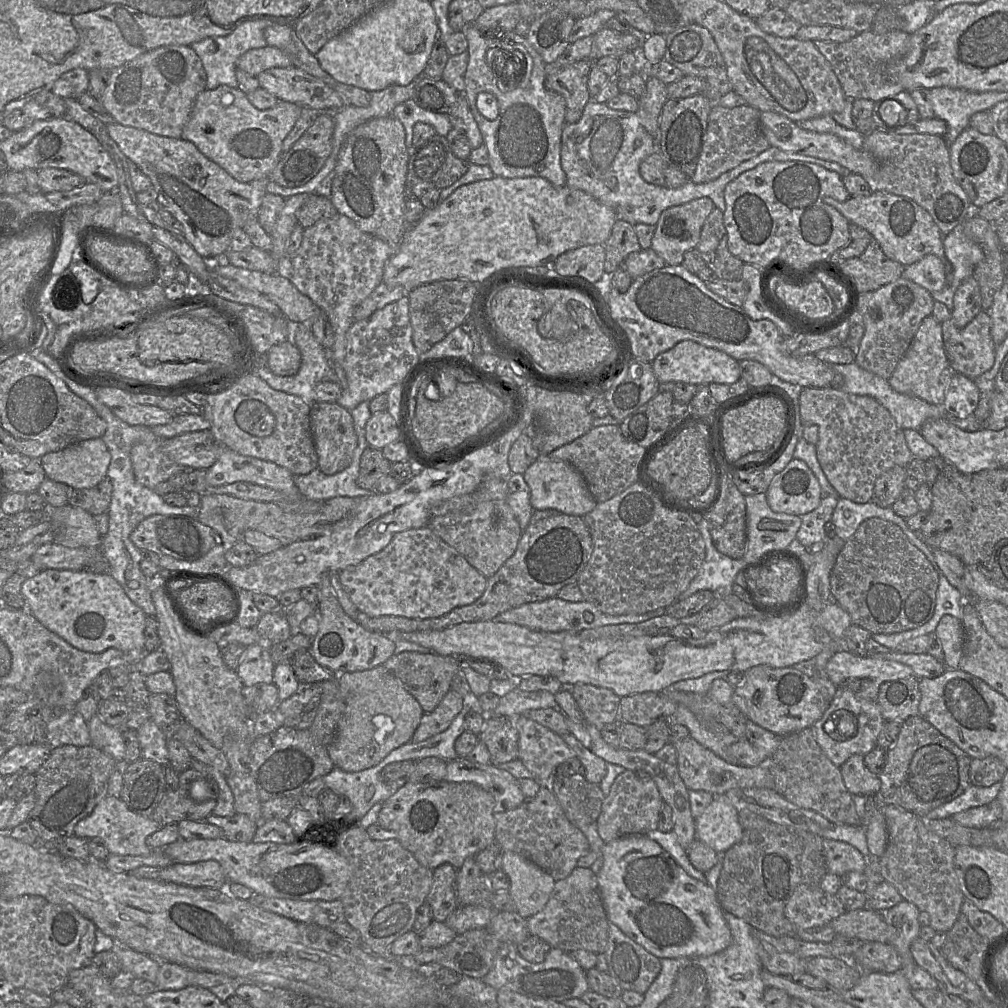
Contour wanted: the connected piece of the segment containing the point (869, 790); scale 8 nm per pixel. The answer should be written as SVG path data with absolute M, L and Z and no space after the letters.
M852 755L839 769L844 784L852 795L870 796L881 788L878 775L870 772L864 764L864 756Z

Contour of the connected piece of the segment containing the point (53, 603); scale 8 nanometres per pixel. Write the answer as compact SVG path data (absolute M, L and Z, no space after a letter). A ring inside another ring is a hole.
M43 569L23 574L26 579L21 592L28 611L75 648L91 653L101 653L109 648L126 653L150 653L144 651L147 615L130 600L110 573Z

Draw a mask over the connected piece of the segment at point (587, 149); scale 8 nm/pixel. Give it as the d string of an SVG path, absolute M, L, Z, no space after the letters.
M591 99L586 104L579 121L572 124L565 123L561 138L561 167L566 174L568 187L590 194L600 203L612 208L617 220L628 222L633 226L640 223L656 225L664 210L702 197L711 199L715 207L724 212L726 185L743 172L764 162L799 160L818 164L837 172L842 177L851 174L847 168L834 162L795 153L767 152L766 149L761 156L742 162L715 180L701 184L688 180L684 185L672 189L647 183L640 175L640 163L655 151L656 144L642 126L637 113L613 110L605 103Z

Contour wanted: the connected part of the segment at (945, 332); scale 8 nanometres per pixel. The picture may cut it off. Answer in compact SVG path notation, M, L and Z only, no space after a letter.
M980 311L963 328L958 328L951 319L941 323L941 326L945 354L953 373L959 373L971 380L975 380L992 368L997 346L994 344L991 336L991 318L989 312Z

